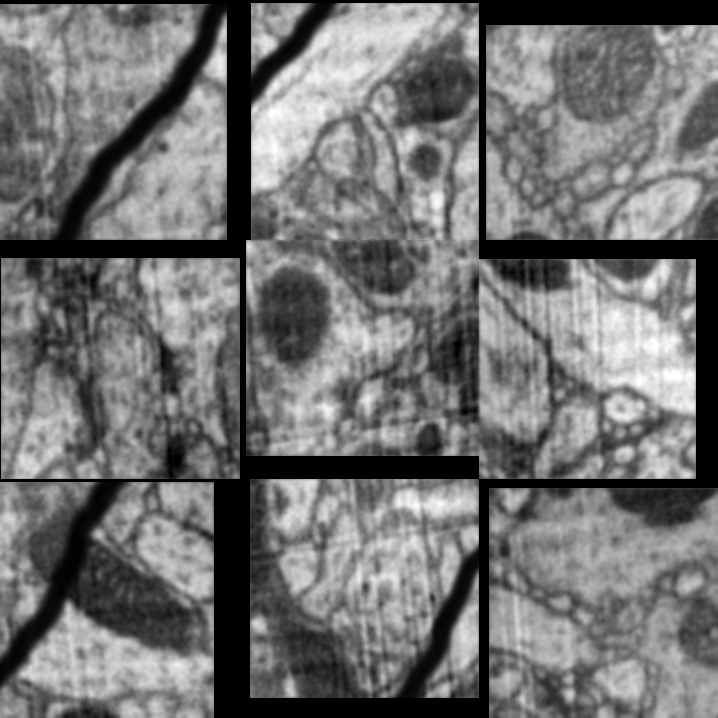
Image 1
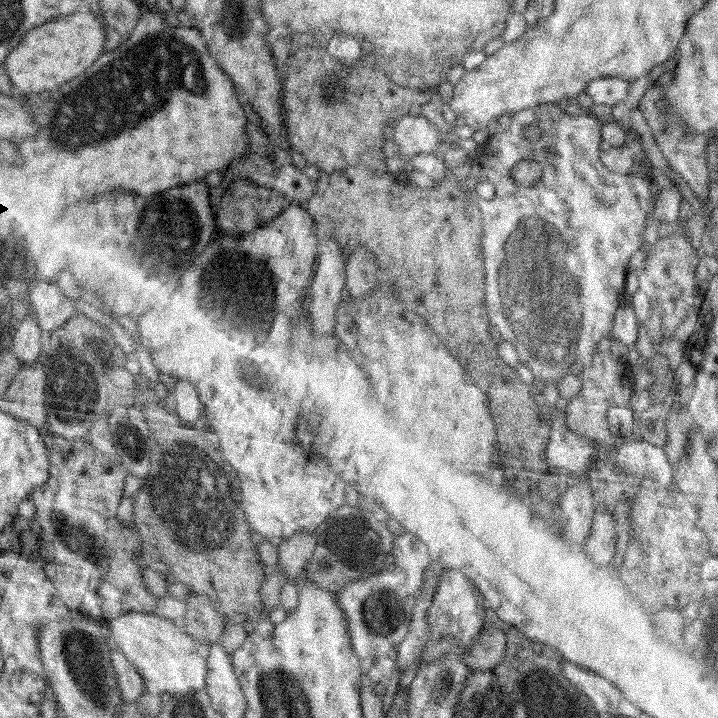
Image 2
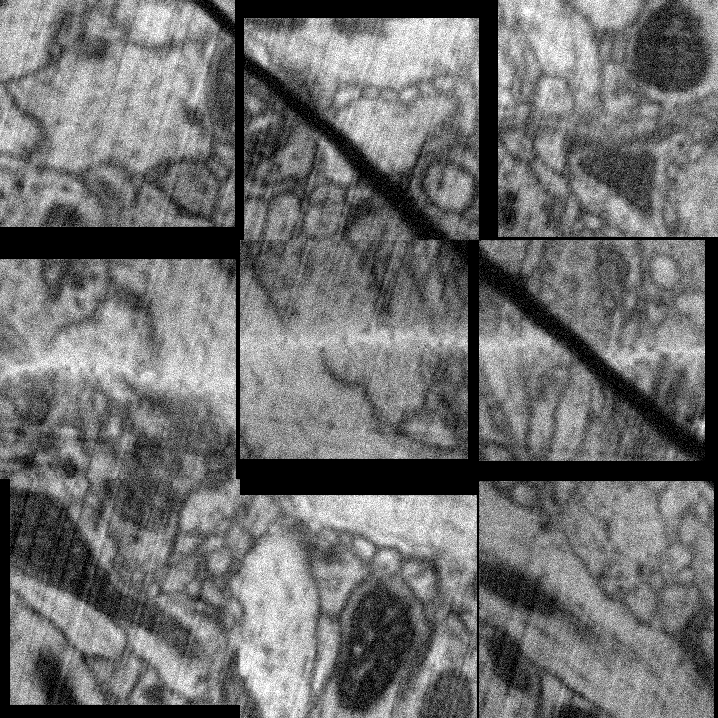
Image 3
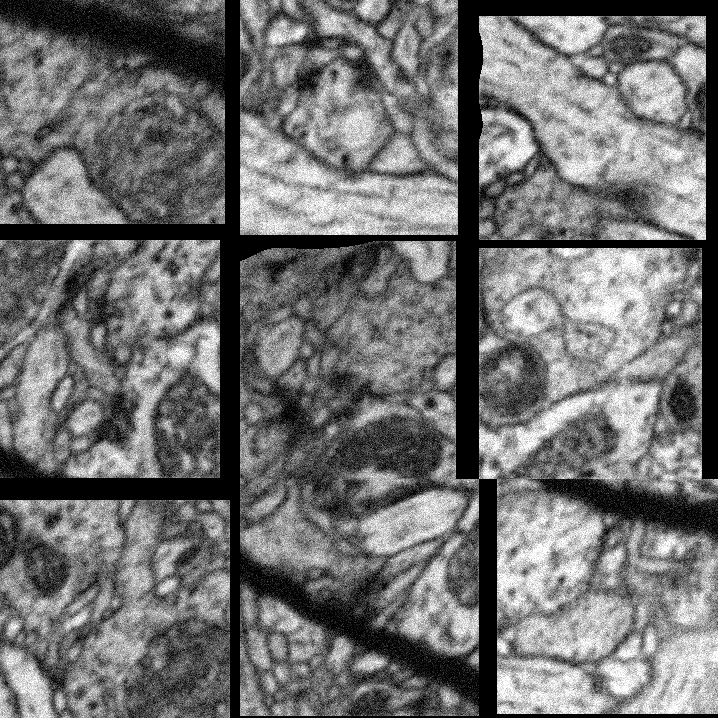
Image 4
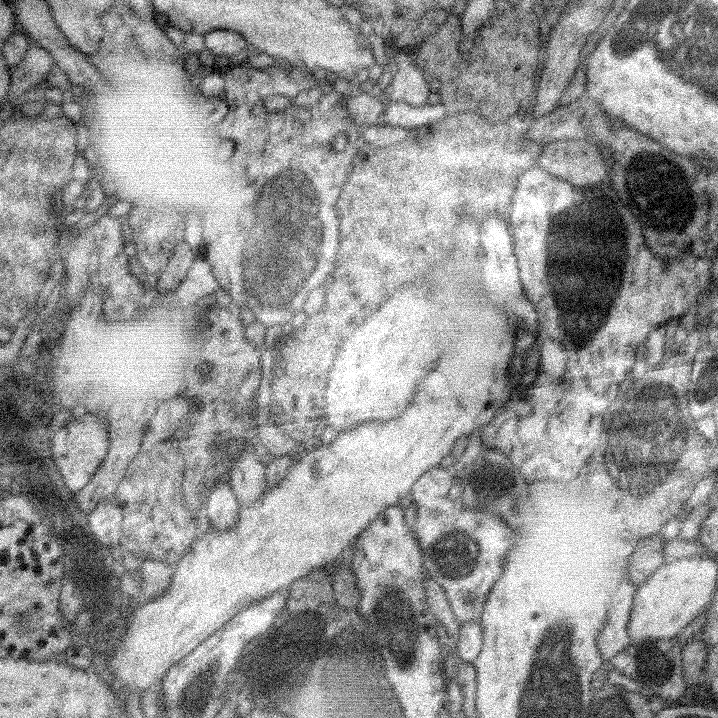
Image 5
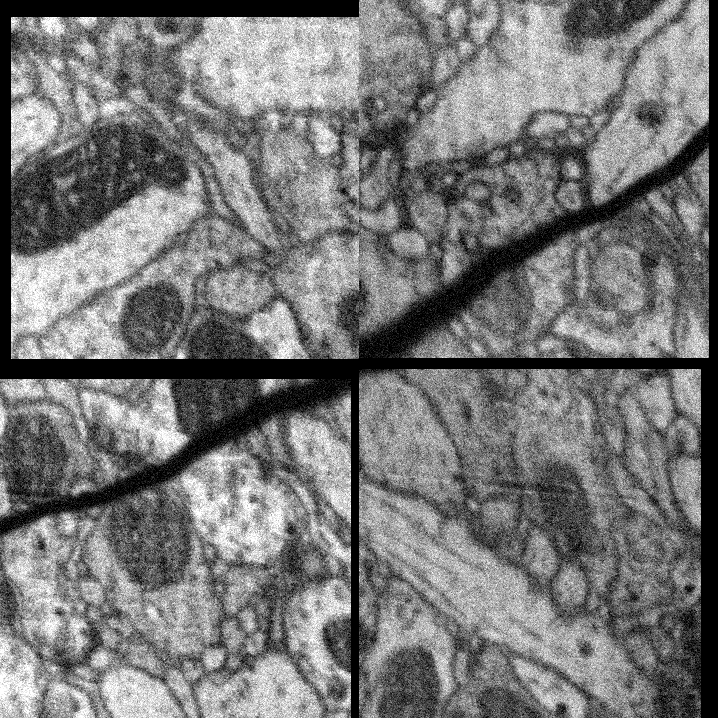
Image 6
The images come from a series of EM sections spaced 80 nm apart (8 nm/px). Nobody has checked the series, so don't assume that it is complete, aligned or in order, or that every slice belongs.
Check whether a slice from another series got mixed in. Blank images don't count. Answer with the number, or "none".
4

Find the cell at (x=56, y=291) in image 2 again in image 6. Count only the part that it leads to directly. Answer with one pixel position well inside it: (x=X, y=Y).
(x=29, y=386)

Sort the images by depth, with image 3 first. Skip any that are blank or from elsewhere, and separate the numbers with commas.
3, 1, 2, 5, 6

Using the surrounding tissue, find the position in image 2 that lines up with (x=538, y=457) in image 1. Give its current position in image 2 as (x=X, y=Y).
(x=699, y=138)

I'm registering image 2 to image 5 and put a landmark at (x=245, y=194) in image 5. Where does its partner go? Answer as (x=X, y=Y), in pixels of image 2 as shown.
(x=578, y=243)

